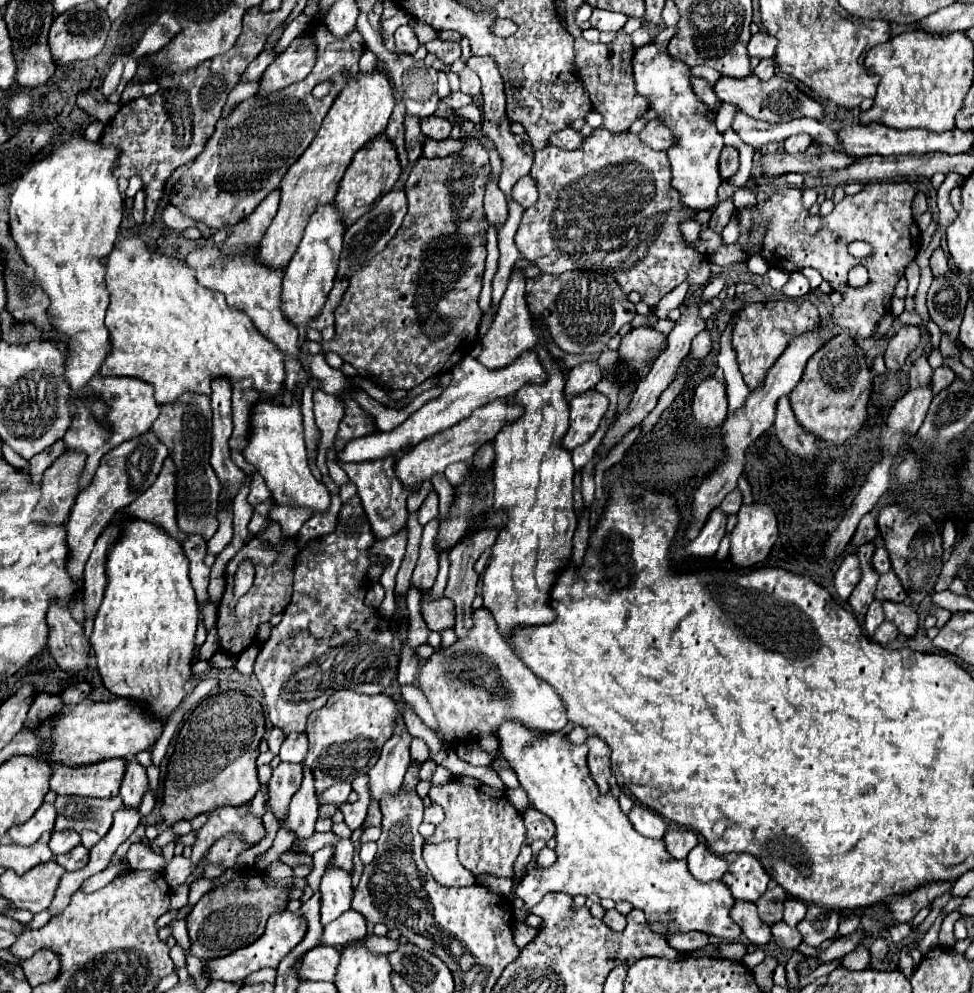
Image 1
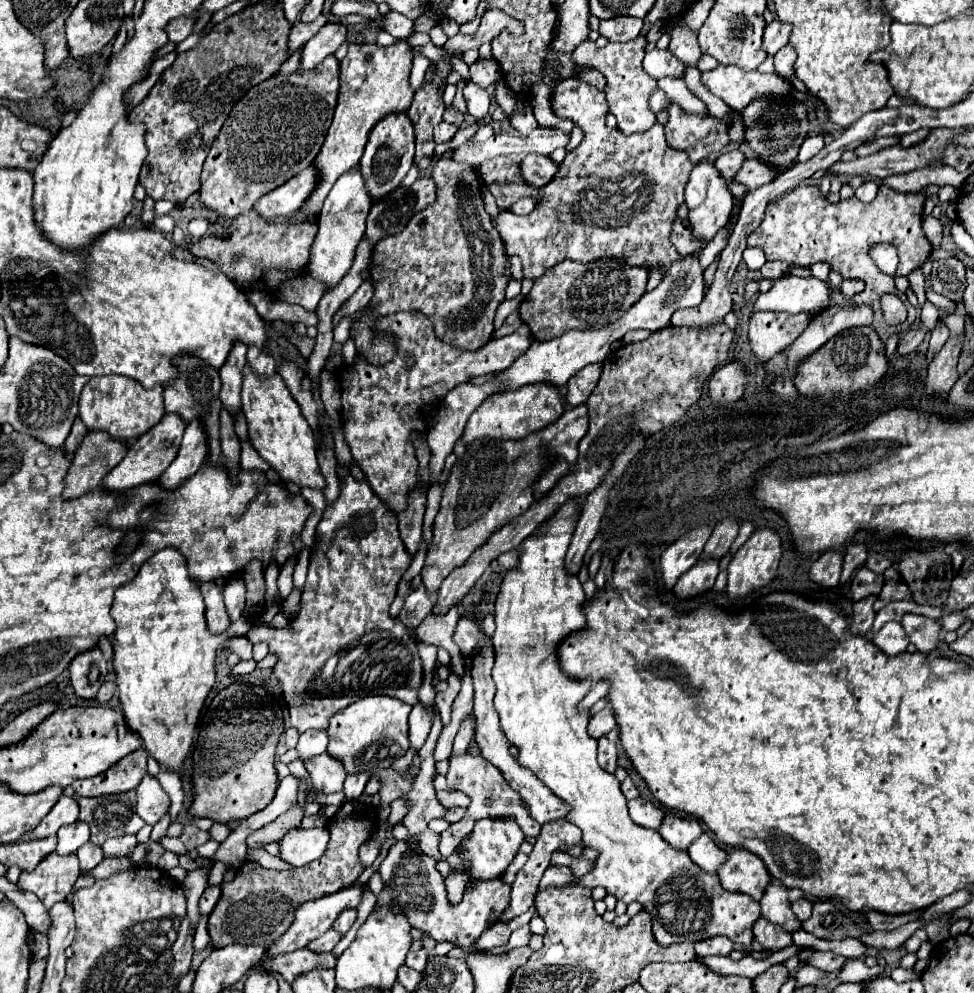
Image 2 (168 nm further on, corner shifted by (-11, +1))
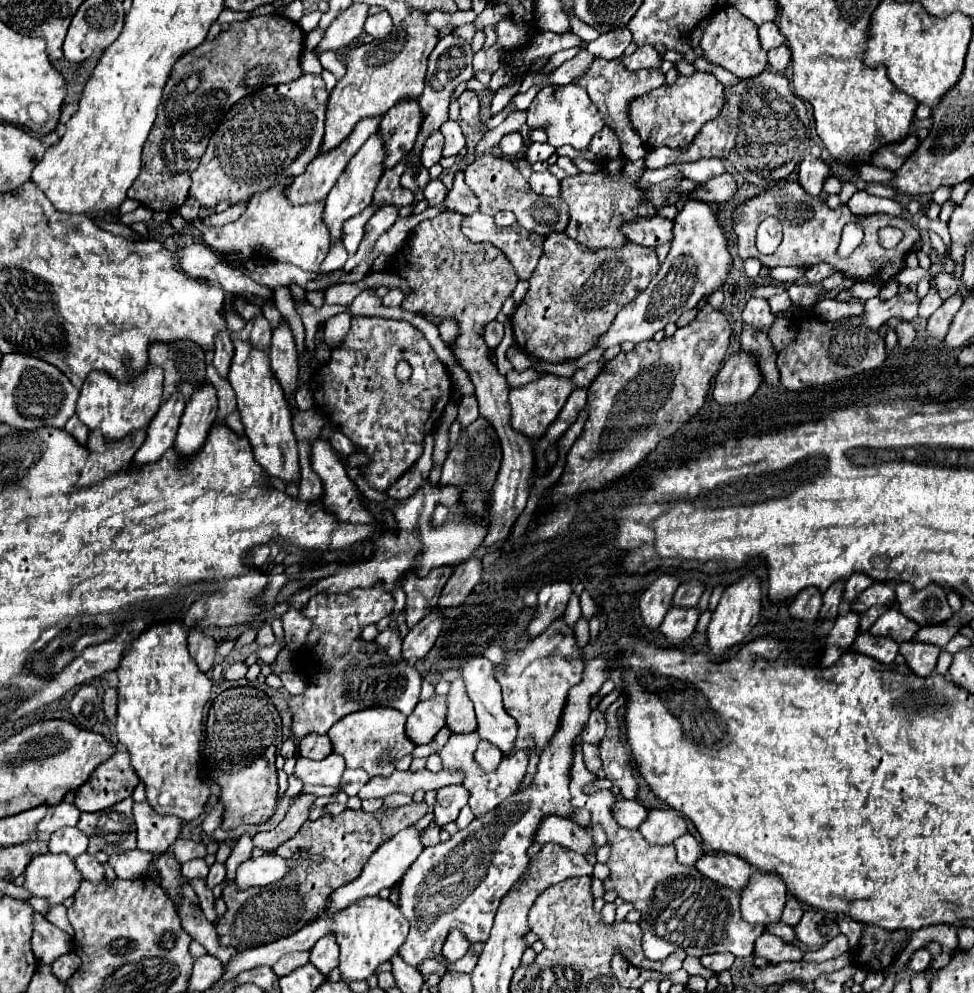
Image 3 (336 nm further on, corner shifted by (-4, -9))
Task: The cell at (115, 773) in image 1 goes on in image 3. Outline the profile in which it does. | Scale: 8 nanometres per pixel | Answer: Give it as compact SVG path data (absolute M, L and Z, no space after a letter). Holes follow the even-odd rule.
M117 746L113 758L97 766L85 786L75 792L75 806L81 812L101 812L109 806L129 798L139 784L135 770L129 764L129 752Z

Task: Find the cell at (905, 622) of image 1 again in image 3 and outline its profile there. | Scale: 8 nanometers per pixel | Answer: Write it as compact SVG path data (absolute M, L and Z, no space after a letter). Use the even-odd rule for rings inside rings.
M903 642L899 646L899 652L905 656L907 666L917 676L929 676L933 672L939 650L941 648L937 648L933 644L921 644L921 642Z

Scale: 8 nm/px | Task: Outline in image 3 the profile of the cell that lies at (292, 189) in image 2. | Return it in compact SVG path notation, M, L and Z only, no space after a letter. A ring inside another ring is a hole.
M363 118L361 122L357 122L357 126L353 128L353 134L349 138L345 138L345 142L341 142L341 146L337 146L337 150L329 150L329 152L321 152L309 166L307 170L295 178L295 182L287 188L287 196L289 196L289 202L293 204L307 204L307 202L315 202L315 200L325 200L329 190L335 186L337 178L341 176L341 172L345 170L345 166L349 164L349 160L355 156L355 152L367 142L367 138L371 134L375 134L379 130L379 118Z

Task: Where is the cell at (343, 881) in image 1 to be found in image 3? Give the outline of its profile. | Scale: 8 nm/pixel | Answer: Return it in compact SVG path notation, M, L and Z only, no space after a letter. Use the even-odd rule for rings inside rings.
M323 936L315 948L311 950L311 964L317 966L317 970L321 970L323 976L329 976L329 972L333 968L337 968L339 962L339 946L335 942L333 936Z

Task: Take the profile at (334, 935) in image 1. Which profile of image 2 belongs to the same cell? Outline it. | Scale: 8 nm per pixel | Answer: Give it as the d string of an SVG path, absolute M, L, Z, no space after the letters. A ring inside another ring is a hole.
M330 928L326 934L322 934L320 938L316 938L316 940L312 940L310 944L308 944L308 948L312 950L312 952L330 952L338 942L340 942L340 932L336 932L334 928Z

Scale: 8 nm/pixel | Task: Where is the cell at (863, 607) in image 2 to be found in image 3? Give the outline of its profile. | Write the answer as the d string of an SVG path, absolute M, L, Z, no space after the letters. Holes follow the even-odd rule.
M849 610L847 614L839 614L825 640L825 648L823 648L819 666L831 666L833 662L837 662L841 654L851 648L857 636L857 628L859 628L859 616L855 612Z

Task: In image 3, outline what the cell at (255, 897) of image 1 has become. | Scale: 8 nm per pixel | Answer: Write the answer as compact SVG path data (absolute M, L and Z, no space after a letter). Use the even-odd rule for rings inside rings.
M411 802L401 808L393 810L377 810L377 812L363 812L363 810L345 810L337 816L323 816L315 822L307 820L297 836L283 842L277 852L309 852L309 856L325 854L325 862L317 864L313 860L303 860L297 866L291 868L285 878L277 880L275 884L263 886L263 888L249 888L249 890L237 890L235 884L229 884L223 890L223 900L227 904L227 912L217 922L217 934L219 942L223 946L235 946L239 950L249 950L253 946L269 944L277 938L285 938L289 934L295 934L301 930L301 926L309 924L313 918L317 918L329 902L329 896L339 886L345 886L347 882L353 882L357 874L361 874L365 862L381 846L381 842L389 840L393 834L413 826L417 820L421 820L429 812L429 806L425 802Z

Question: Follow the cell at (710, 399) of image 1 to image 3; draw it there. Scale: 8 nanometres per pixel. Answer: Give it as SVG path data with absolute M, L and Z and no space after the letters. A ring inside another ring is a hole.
M737 352L727 358L715 378L713 398L719 404L747 402L761 384L761 370L757 370L757 358L753 354Z

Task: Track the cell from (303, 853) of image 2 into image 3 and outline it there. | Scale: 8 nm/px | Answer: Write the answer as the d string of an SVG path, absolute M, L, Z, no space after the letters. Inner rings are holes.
M263 854L261 858L255 860L245 860L239 868L237 868L237 876L235 876L235 884L239 890L247 890L253 886L267 886L271 882L281 880L293 864L297 864L301 860L301 854L297 854L291 860L285 860L281 856L275 854Z

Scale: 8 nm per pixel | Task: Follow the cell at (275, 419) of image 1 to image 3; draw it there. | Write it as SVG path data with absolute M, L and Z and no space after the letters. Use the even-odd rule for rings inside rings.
M233 340L235 354L231 360L229 376L235 394L237 408L245 426L245 436L251 442L255 462L269 474L283 478L285 482L299 480L299 458L297 458L297 440L291 430L291 412L285 400L285 392L275 378L269 366L269 352L261 354L261 350L249 346L249 340Z

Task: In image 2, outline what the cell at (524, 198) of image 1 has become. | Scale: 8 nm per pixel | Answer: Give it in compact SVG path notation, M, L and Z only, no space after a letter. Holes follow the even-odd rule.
M532 196L520 198L516 204L512 204L512 212L514 214L530 214L536 208L536 202L532 200Z

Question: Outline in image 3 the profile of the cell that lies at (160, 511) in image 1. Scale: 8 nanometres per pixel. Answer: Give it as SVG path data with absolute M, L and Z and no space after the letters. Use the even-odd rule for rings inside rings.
M205 384L201 390L193 392L193 398L187 402L181 424L175 438L175 450L185 456L193 456L193 452L203 446L209 428L217 418L217 390L213 384Z

